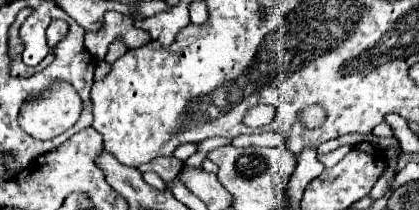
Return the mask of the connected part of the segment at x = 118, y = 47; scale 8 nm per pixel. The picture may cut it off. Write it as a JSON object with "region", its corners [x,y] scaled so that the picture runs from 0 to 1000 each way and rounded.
{"region":[[[274,190],[267,200],[258,229],[251,267],[251,290],[260,300],[272,300],[277,281],[286,276],[296,252],[301,252],[305,229],[289,190]]]}

